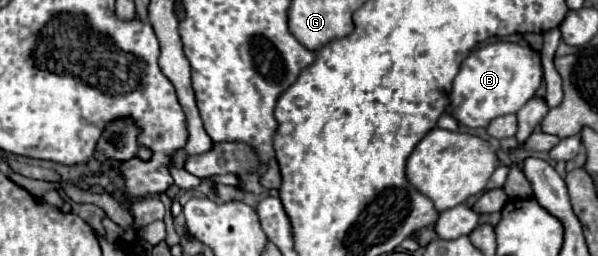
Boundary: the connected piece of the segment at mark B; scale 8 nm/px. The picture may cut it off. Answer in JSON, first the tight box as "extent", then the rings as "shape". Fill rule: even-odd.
{"extent":[450,41,542,127],"shape":[[[508,41],[490,43],[462,61],[450,91],[450,111],[452,117],[466,127],[488,127],[494,117],[522,109],[536,95],[540,85],[542,61],[534,49]]]}

